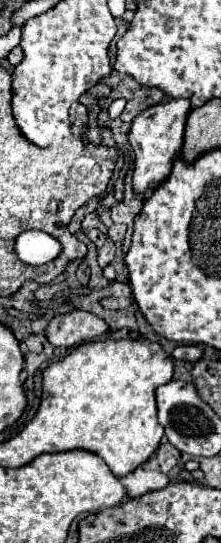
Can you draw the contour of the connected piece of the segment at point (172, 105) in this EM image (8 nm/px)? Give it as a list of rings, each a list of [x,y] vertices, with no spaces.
[[[167,99],[155,107],[141,111],[129,131],[129,143],[135,151],[135,173],[133,173],[133,189],[135,193],[147,195],[155,185],[159,185],[171,171],[173,157],[181,151],[183,145],[183,115],[187,119],[189,101],[185,99]]]

